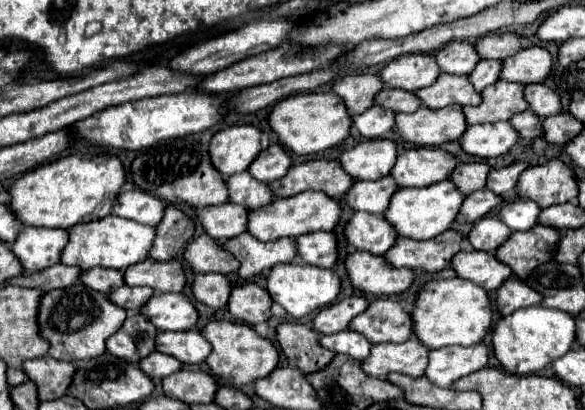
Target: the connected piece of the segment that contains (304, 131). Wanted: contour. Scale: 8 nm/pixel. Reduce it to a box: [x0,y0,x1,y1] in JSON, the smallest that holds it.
[268,92,350,154]

